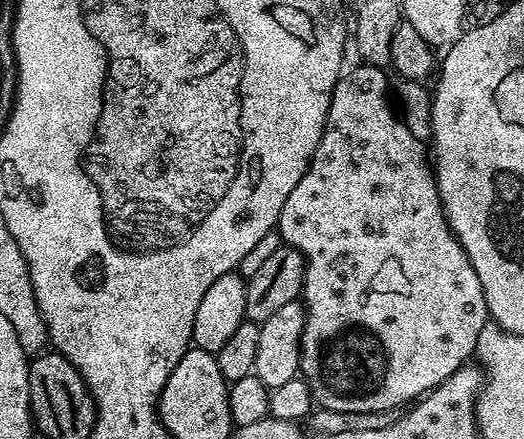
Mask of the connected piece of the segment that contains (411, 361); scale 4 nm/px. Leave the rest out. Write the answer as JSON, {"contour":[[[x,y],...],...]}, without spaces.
{"contour":[[[358,66],[343,74],[337,85],[337,93],[332,97],[331,107],[327,111],[321,141],[317,145],[317,153],[313,153],[313,161],[305,165],[305,173],[301,173],[297,185],[293,185],[293,193],[289,193],[285,201],[281,230],[291,243],[298,244],[311,258],[309,283],[313,289],[315,286],[315,299],[319,302],[319,308],[316,311],[314,308],[313,311],[313,334],[309,339],[306,370],[319,389],[320,400],[328,408],[346,413],[395,413],[422,399],[428,391],[445,382],[456,369],[464,366],[474,356],[477,337],[481,337],[481,329],[489,322],[489,316],[481,281],[477,281],[477,273],[465,249],[447,224],[424,140],[409,133],[400,112],[393,106],[392,96],[391,99],[387,96],[388,72],[382,67]]]}

